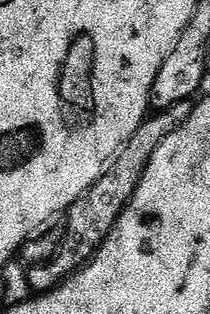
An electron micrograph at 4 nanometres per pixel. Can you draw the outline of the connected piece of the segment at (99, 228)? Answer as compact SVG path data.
M191 101L179 102L165 110L155 111L151 116L144 119L144 123L130 136L130 140L120 149L120 155L114 160L110 172L102 176L87 190L83 198L80 198L66 212L68 227L63 227L60 247L49 262L40 266L27 267L28 286L32 292L47 292L64 281L70 274L76 273L85 262L91 259L96 249L104 243L106 236L114 228L118 216L126 208L126 204L134 196L146 168L150 164L150 156L158 152L158 144L170 136L186 120L190 120L190 112L193 103Z

